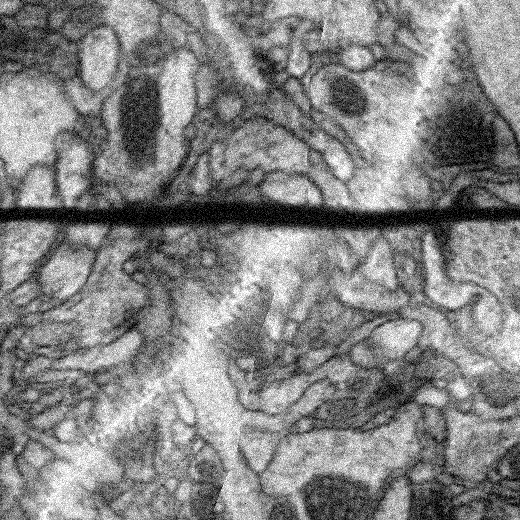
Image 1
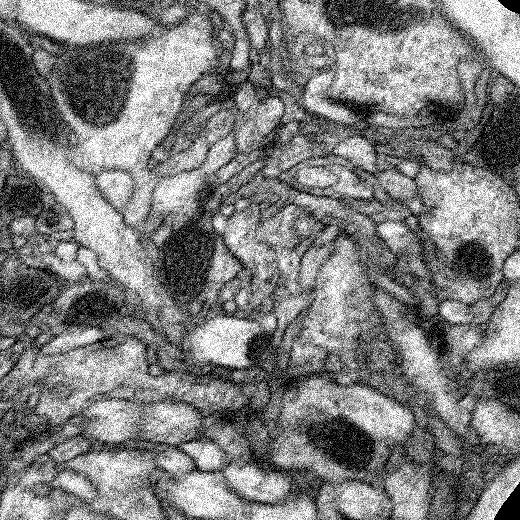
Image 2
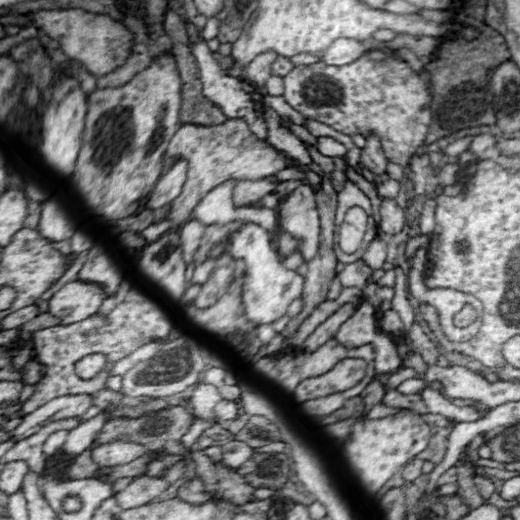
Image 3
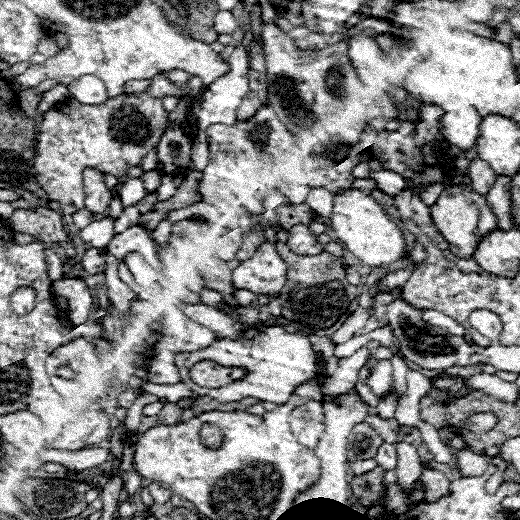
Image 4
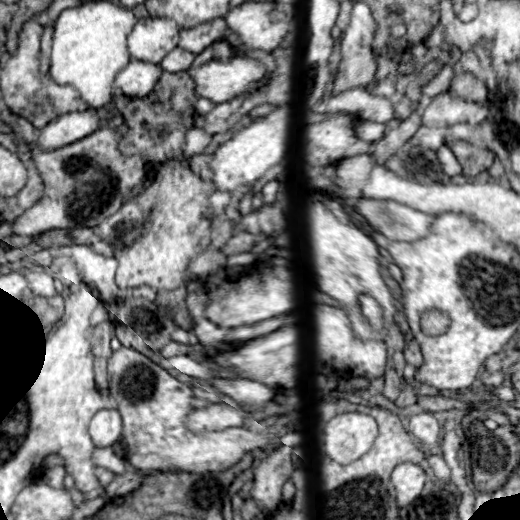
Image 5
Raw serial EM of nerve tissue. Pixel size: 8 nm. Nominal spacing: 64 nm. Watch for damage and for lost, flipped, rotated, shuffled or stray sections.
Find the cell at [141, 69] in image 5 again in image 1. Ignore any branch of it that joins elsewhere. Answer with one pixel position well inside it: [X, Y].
[73, 162]

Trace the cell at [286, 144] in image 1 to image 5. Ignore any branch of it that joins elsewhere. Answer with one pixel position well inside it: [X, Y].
[156, 234]

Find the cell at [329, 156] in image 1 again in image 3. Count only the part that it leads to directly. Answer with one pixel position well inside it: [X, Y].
[327, 147]

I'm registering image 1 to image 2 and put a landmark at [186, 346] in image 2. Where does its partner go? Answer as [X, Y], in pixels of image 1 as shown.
[164, 249]

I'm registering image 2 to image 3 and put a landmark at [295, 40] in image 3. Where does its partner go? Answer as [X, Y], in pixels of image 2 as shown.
[510, 311]

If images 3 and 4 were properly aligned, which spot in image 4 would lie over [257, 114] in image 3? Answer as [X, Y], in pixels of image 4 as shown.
[197, 131]

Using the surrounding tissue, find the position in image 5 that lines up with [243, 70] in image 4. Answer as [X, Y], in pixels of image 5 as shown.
[67, 249]

